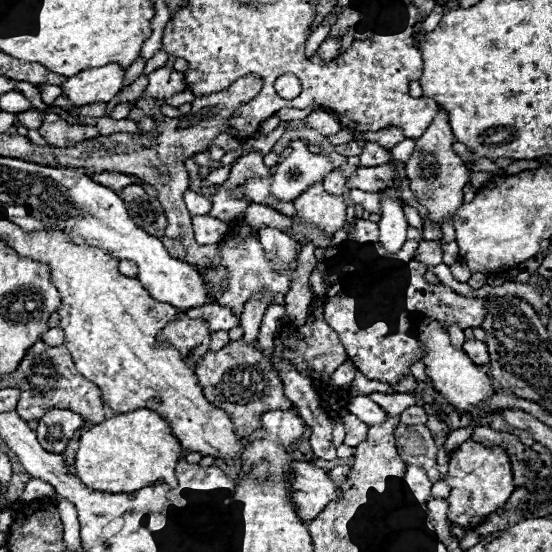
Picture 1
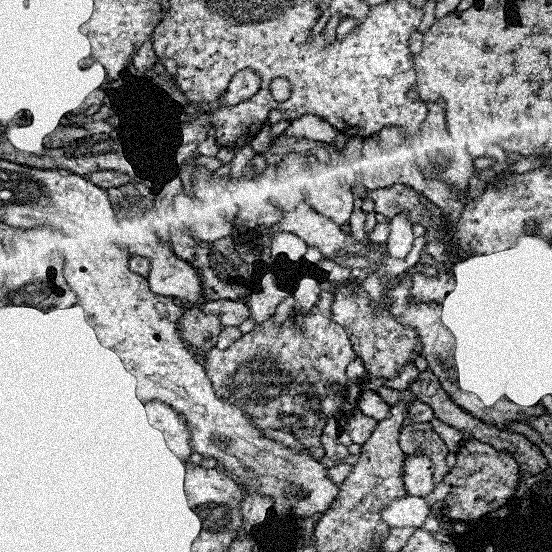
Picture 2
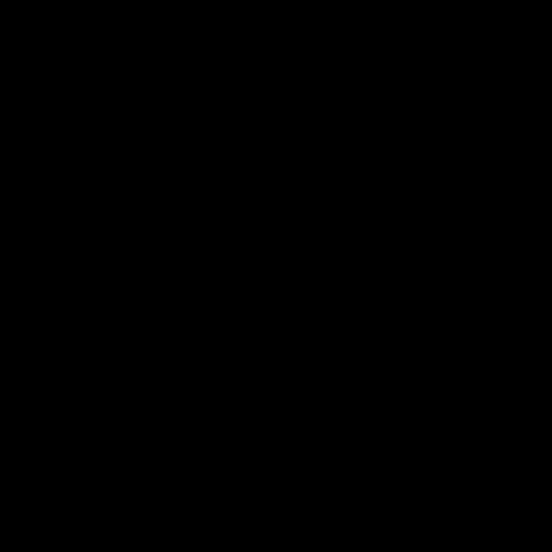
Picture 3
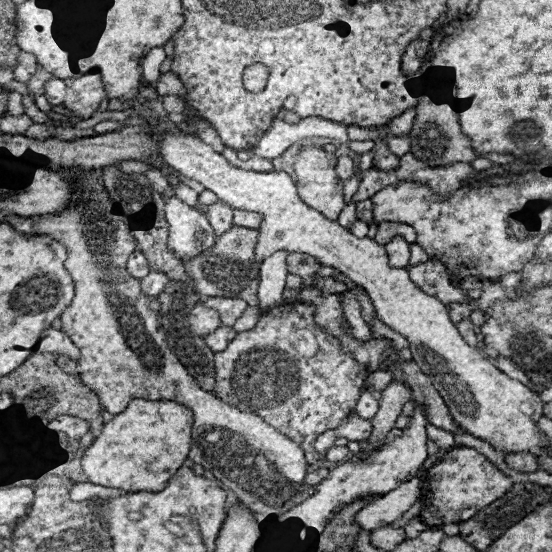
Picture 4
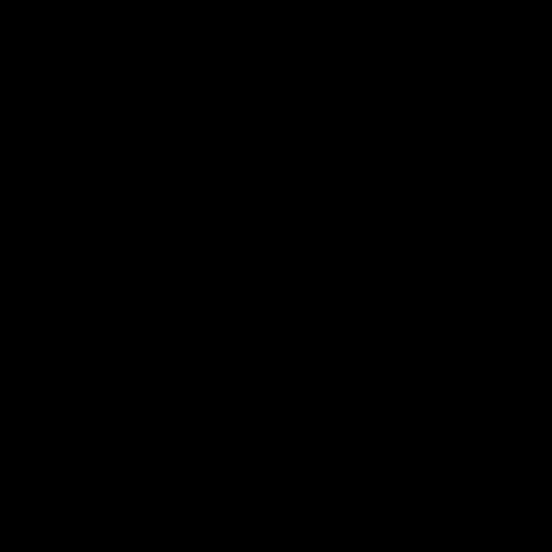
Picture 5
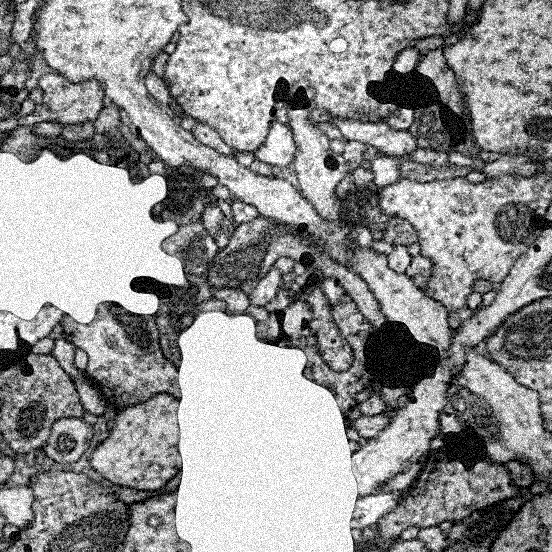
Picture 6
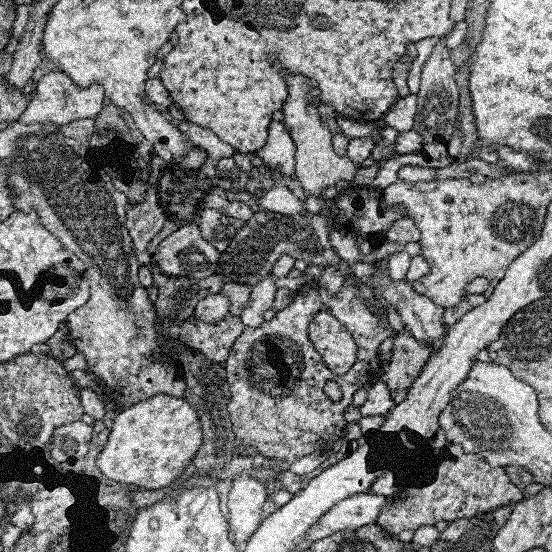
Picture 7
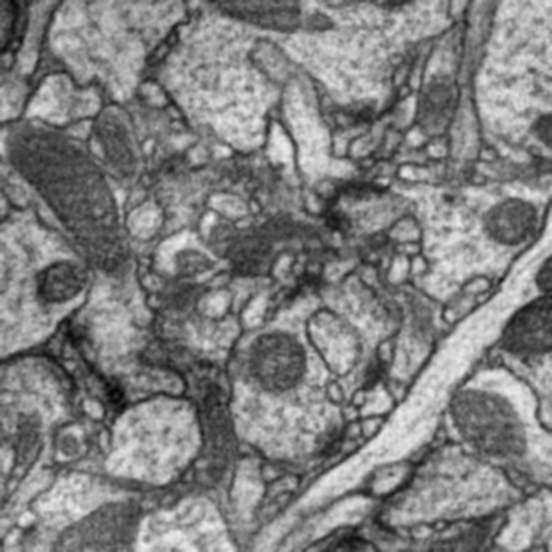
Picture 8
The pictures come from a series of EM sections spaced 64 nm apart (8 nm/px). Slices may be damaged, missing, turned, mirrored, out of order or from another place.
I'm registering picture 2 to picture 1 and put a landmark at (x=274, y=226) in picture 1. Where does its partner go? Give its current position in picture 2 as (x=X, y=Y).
(x=281, y=224)

